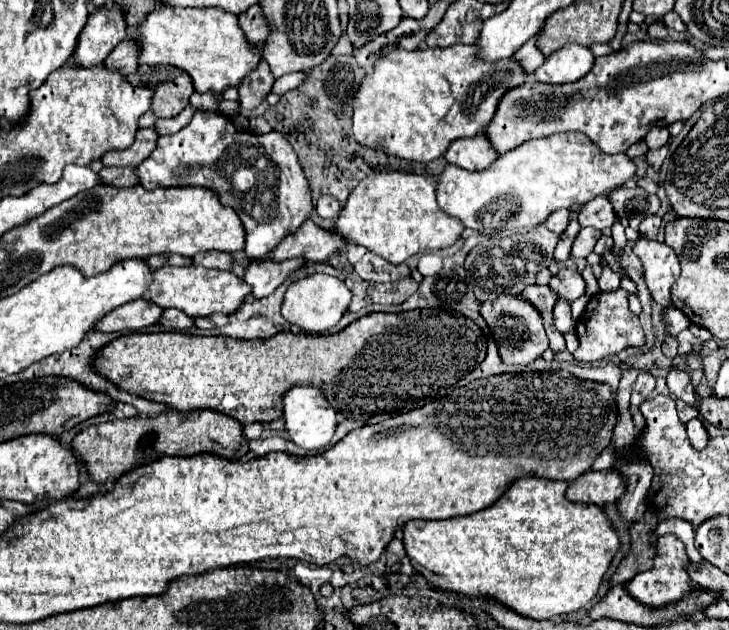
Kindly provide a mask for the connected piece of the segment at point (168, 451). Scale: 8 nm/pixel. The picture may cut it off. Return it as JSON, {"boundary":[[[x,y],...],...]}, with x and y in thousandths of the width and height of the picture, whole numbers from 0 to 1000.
{"boundary":[[[294,651],[274,654],[219,654],[209,663],[170,663],[151,667],[134,676],[121,676],[99,698],[99,714],[107,717],[118,740],[121,759],[132,768],[159,765],[176,746],[184,746],[189,733],[209,733],[219,724],[266,724],[296,721],[313,730],[326,730],[340,717],[340,702],[332,692],[332,673],[316,660]]]}

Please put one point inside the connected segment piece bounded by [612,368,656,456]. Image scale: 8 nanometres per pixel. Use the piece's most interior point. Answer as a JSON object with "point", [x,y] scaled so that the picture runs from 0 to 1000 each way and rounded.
{"point":[871,613]}

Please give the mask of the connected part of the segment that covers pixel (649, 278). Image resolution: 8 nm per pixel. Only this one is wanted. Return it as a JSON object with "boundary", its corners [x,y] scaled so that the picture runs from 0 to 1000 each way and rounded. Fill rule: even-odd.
{"boundary":[[[881,378],[870,387],[870,403],[881,413],[883,441],[900,483],[919,486],[919,457],[933,438],[933,413],[911,384]]]}

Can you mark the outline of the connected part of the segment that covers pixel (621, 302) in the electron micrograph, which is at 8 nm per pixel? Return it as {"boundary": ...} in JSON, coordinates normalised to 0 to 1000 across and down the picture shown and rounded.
{"boundary":[[[848,457],[842,463],[820,463],[809,473],[801,498],[790,511],[790,533],[796,552],[787,559],[793,575],[818,575],[840,562],[850,562],[859,552],[883,552],[883,527],[878,508],[861,489],[861,463]]]}

